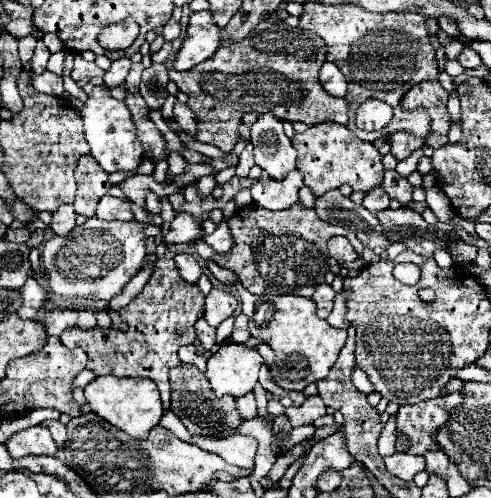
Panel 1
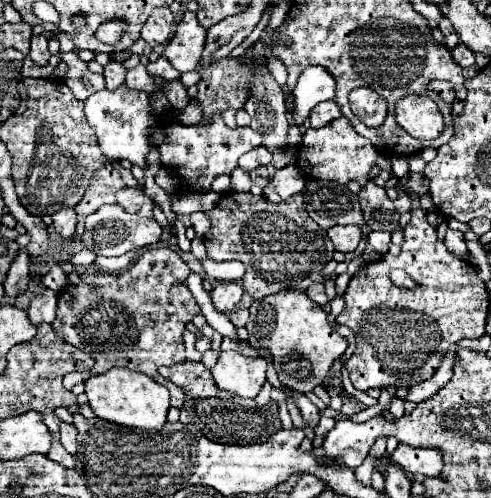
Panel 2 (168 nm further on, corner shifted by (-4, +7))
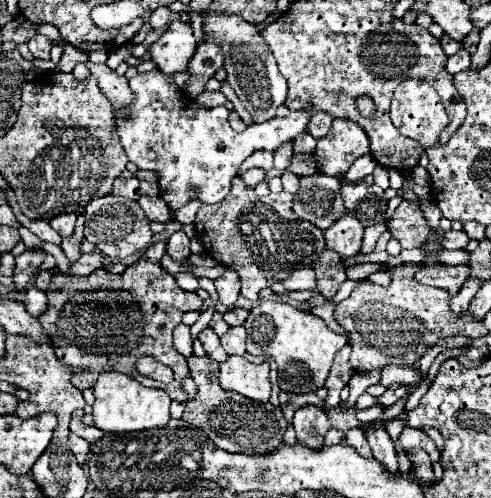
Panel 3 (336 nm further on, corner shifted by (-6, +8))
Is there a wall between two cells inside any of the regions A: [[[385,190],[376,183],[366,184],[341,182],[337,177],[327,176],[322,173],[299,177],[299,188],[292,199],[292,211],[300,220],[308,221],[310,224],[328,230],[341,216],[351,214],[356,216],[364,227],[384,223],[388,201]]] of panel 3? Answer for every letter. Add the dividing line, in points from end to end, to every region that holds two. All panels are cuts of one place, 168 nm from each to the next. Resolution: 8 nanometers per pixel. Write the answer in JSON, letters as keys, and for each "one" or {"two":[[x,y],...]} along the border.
{"A":{"two":[[341,182],[339,191],[346,213]]}}

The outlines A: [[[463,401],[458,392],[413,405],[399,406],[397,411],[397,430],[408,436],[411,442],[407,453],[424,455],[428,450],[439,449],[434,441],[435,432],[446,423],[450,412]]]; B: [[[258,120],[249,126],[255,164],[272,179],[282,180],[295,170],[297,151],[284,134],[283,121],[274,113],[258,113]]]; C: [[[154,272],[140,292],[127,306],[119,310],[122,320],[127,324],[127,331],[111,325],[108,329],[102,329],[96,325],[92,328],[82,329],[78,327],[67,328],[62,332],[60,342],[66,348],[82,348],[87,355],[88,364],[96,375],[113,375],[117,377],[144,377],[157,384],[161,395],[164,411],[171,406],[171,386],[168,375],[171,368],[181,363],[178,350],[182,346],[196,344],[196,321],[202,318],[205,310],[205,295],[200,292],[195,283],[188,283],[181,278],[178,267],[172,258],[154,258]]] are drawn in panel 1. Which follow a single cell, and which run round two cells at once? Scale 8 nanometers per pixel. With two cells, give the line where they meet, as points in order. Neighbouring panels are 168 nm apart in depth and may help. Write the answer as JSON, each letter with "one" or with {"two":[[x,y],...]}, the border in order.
{"A":"one","B":"one","C":"one"}

